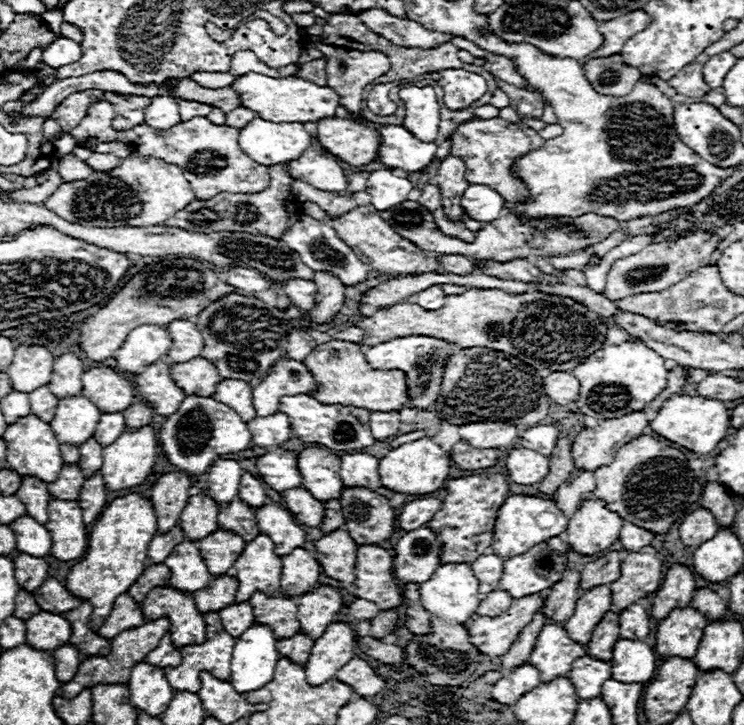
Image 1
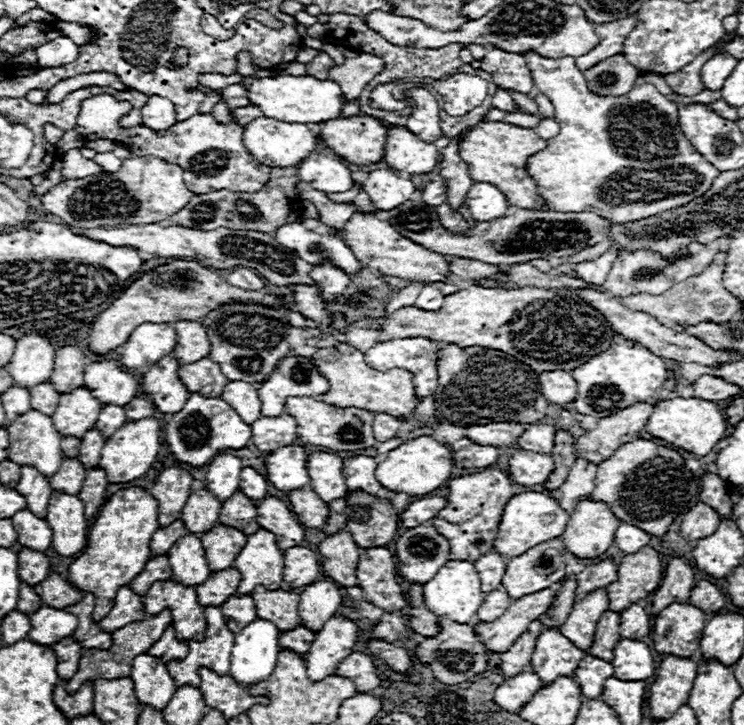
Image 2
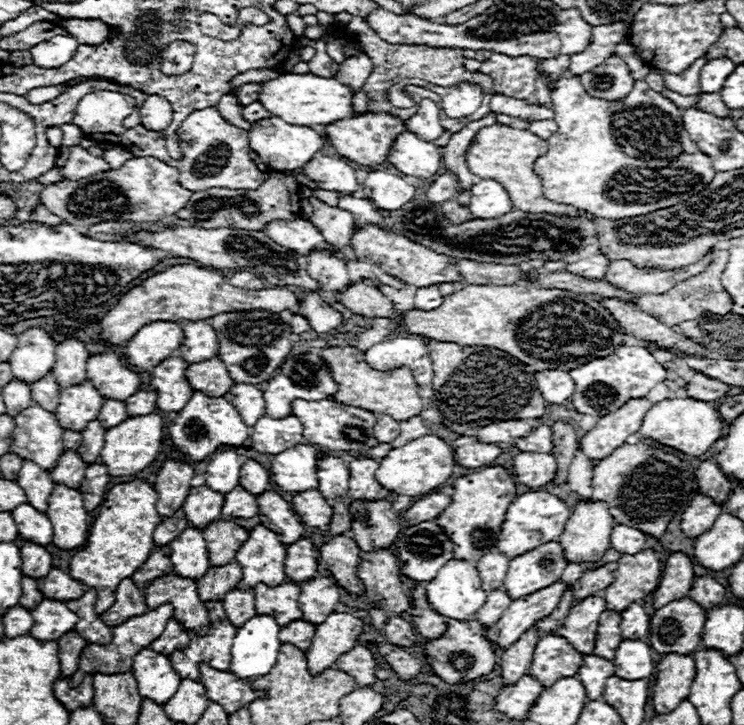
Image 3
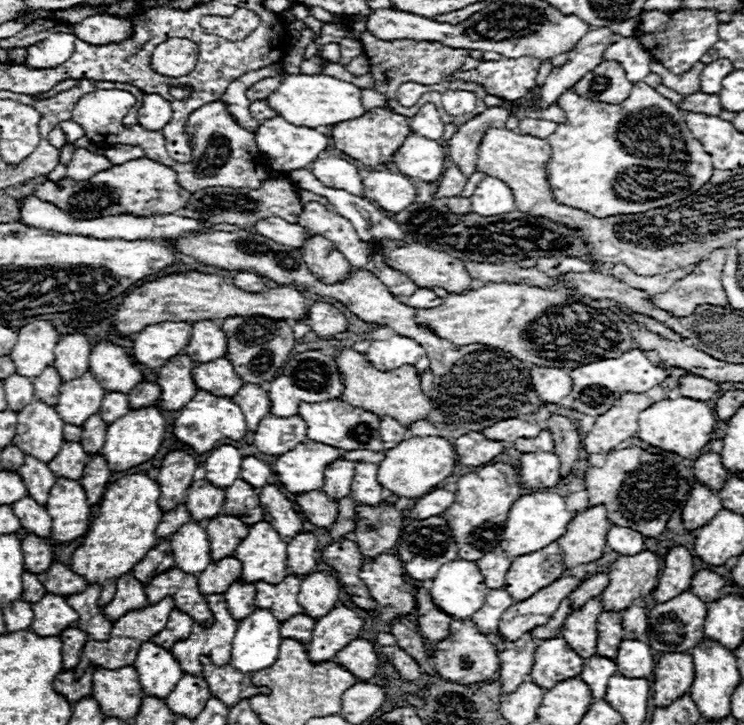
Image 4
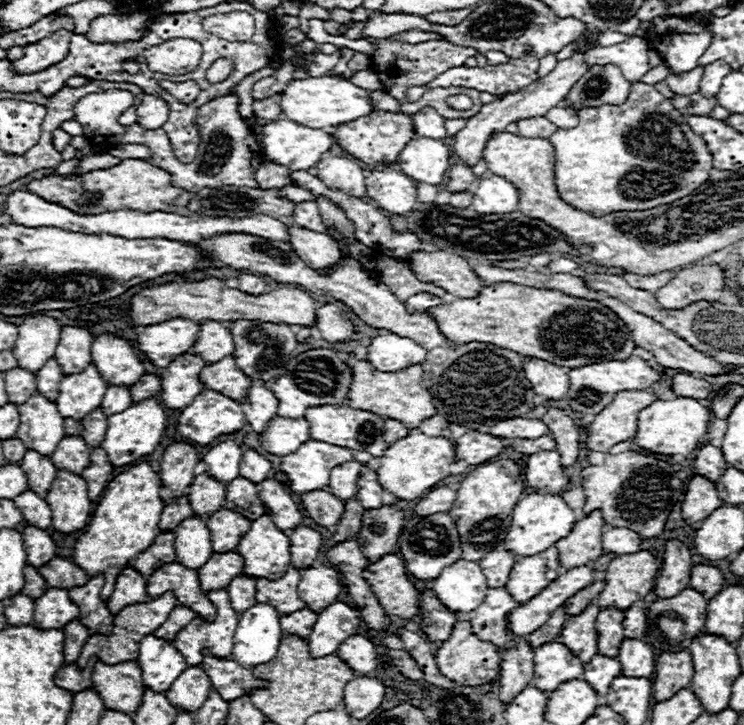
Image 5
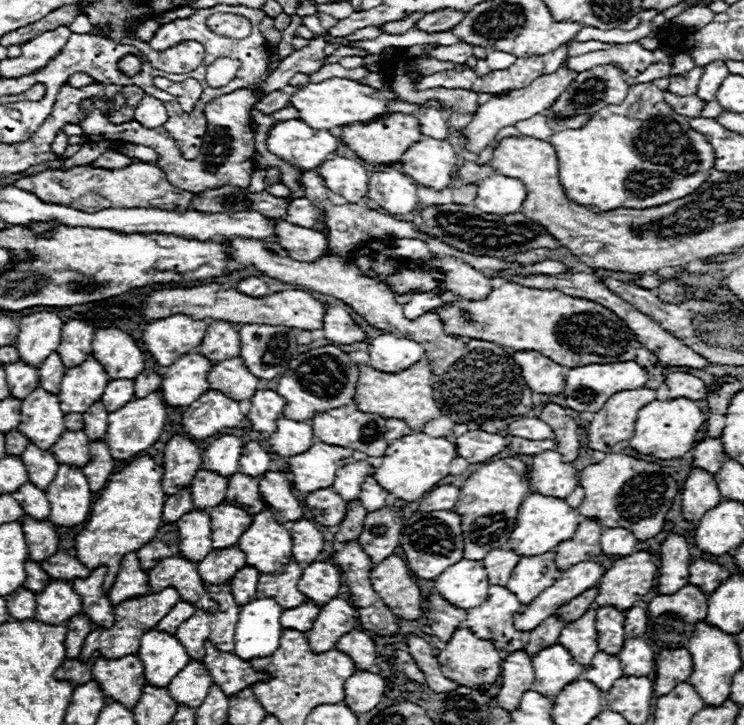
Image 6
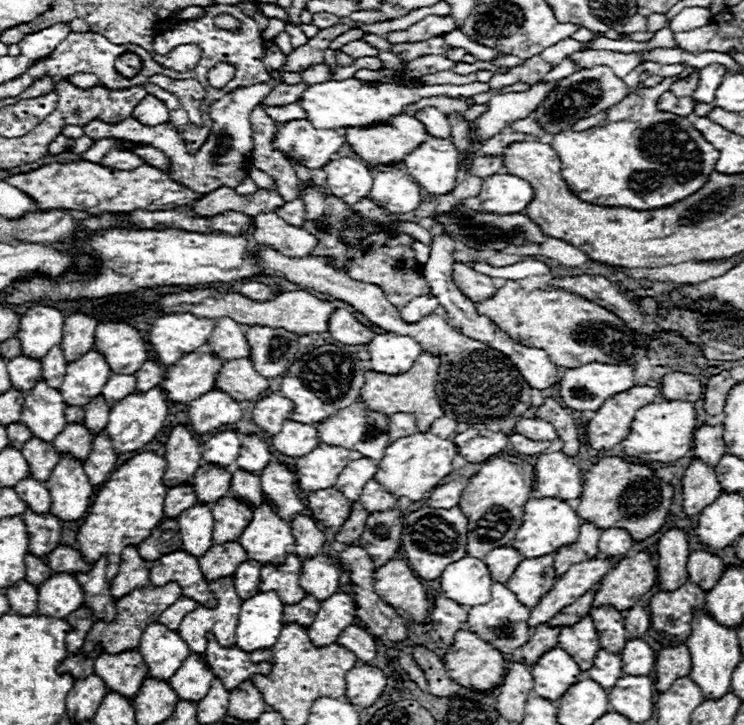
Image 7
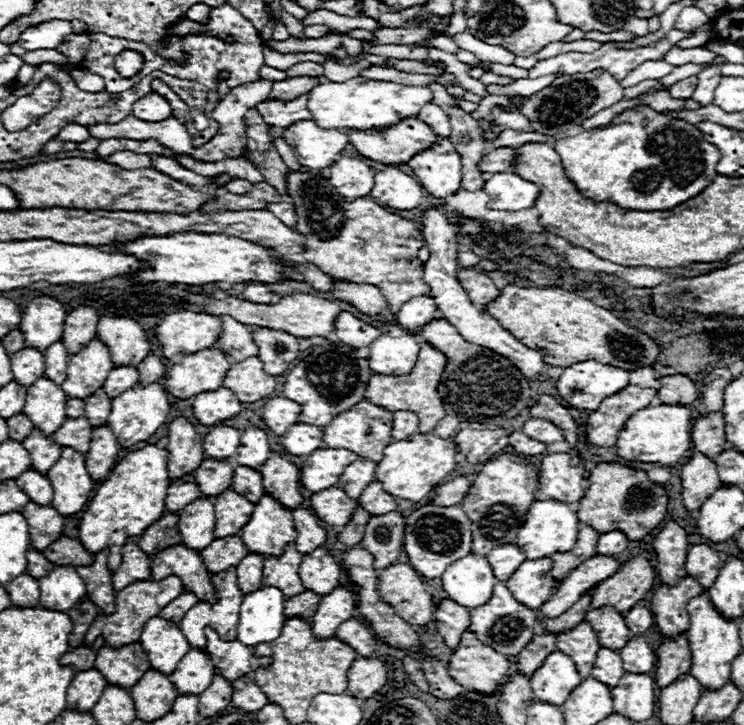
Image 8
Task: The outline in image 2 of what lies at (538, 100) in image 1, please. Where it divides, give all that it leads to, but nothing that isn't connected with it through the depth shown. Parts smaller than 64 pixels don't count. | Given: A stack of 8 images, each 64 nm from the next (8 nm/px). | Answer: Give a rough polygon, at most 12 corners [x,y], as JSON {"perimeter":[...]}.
{"perimeter":[[510,92],[518,108],[526,114],[536,114],[538,106],[532,96]]}

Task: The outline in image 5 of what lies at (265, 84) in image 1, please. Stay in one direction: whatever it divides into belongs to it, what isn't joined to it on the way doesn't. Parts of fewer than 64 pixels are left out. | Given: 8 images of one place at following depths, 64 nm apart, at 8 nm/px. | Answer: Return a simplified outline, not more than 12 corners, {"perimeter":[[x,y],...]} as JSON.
{"perimeter":[[344,78],[292,80],[282,112],[310,128],[370,116],[370,92]]}

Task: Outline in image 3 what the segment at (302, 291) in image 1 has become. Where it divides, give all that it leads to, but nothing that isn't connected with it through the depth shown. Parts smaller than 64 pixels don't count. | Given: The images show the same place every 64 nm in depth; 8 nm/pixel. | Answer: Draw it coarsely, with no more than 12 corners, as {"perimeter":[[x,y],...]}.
{"perimeter":[[304,292],[298,314],[318,334],[342,326],[342,314]]}

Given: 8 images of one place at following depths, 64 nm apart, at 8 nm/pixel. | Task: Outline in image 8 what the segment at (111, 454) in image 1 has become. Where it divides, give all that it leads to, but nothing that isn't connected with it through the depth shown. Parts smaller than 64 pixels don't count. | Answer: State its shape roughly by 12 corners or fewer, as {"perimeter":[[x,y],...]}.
{"perimeter":[[162,384],[112,398],[108,426],[120,446],[152,436],[170,412]]}

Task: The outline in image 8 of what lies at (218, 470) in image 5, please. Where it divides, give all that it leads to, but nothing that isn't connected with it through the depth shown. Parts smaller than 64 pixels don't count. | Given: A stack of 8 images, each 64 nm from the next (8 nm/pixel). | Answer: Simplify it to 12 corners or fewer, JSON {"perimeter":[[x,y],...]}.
{"perimeter":[[214,426],[204,436],[208,458],[230,458],[240,430]]}

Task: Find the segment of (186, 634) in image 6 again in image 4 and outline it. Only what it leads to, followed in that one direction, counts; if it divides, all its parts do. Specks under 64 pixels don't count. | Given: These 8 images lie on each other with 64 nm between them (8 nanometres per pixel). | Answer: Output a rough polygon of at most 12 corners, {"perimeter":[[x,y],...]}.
{"perimeter":[[224,594],[205,597],[216,624],[192,626],[172,648],[184,672],[200,674],[200,656],[230,662],[238,622]]}

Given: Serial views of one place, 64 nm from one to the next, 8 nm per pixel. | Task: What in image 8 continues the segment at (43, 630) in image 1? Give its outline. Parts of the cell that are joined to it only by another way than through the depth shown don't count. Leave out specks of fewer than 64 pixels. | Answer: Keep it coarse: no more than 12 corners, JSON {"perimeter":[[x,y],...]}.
{"perimeter":[[74,566],[40,578],[42,608],[68,612],[86,594]]}

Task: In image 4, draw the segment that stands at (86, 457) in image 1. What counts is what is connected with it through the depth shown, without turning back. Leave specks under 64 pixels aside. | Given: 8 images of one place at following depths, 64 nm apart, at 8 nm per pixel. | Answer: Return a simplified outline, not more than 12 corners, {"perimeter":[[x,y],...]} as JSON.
{"perimeter":[[90,416],[82,428],[82,446],[96,454],[104,444],[106,422]]}

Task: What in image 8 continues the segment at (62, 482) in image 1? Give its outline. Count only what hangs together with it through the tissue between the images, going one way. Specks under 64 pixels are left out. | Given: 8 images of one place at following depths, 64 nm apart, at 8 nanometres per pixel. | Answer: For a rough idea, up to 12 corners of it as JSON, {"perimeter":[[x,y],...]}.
{"perimeter":[[86,416],[66,418],[54,432],[62,446],[88,452],[92,426]]}

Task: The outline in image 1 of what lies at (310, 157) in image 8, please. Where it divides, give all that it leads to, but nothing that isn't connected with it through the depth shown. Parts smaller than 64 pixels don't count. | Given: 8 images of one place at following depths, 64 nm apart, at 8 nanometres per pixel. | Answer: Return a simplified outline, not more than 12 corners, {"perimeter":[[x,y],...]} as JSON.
{"perimeter":[[254,118],[240,130],[258,164],[298,160],[312,136],[298,122]]}

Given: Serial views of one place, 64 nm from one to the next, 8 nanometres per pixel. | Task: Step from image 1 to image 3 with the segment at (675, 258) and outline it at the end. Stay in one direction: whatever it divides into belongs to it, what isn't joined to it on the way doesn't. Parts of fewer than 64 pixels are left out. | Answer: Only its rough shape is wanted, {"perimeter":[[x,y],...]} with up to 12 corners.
{"perimeter":[[710,254],[678,270],[642,272],[628,260],[610,262],[606,280],[628,292],[662,294],[702,272]]}

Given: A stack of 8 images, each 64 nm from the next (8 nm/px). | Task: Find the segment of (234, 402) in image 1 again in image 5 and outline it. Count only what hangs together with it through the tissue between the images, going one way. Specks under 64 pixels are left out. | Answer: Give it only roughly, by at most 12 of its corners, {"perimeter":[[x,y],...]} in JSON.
{"perimeter":[[252,386],[242,400],[246,422],[264,432],[278,412],[272,390]]}

